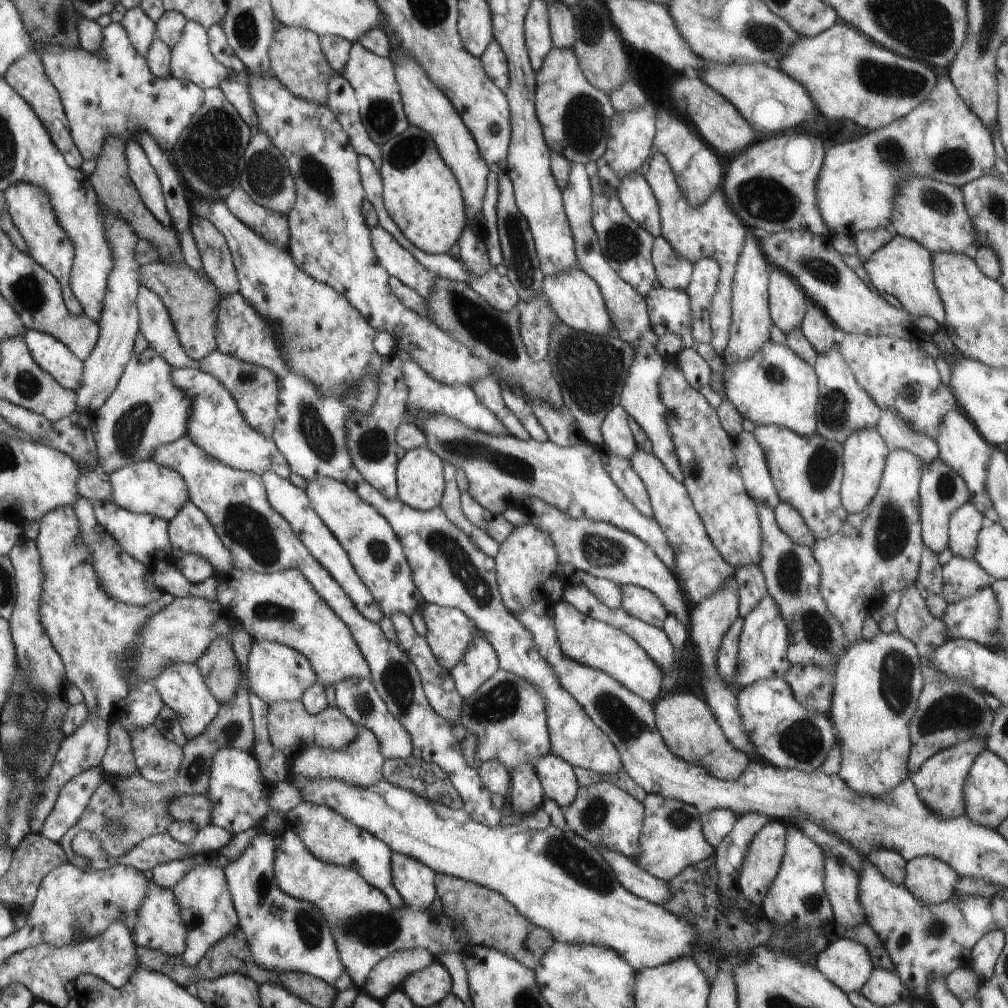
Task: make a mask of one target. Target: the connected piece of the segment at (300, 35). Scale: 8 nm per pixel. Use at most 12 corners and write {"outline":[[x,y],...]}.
{"outline":[[275,32],[271,72],[297,96],[329,104],[331,66],[319,32]]}

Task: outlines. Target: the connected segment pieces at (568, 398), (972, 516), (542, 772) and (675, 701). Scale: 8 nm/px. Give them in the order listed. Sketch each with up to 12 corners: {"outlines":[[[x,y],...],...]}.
{"outlines":[[[557,322],[547,362],[587,444],[621,404],[631,346]],[[969,502],[949,520],[949,550],[973,560],[987,518]],[[555,754],[529,764],[545,796],[569,808],[581,788],[575,766]],[[669,692],[657,730],[681,760],[737,780],[751,758],[729,742],[709,704]]]}

